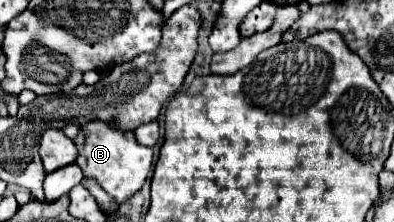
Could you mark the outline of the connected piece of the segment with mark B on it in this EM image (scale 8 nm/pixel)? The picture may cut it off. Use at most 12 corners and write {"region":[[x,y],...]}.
{"region":[[105,123],[75,137],[77,165],[117,203],[141,191],[153,149]]}

